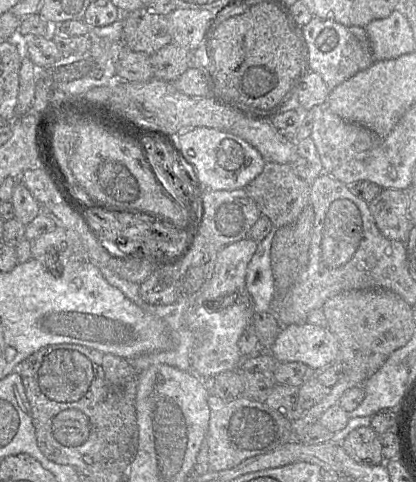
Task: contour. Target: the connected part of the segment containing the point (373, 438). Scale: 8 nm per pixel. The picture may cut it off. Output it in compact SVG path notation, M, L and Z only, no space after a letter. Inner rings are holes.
M371 426L355 428L342 441L341 446L360 464L375 466L385 463L380 435Z

